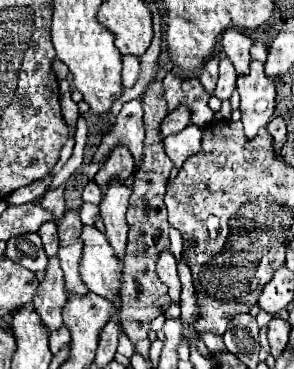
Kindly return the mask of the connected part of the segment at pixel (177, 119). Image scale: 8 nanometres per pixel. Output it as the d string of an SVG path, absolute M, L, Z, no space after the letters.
M176 108L176 112L170 112L162 124L160 124L160 138L164 140L172 132L180 132L188 126L188 108Z

